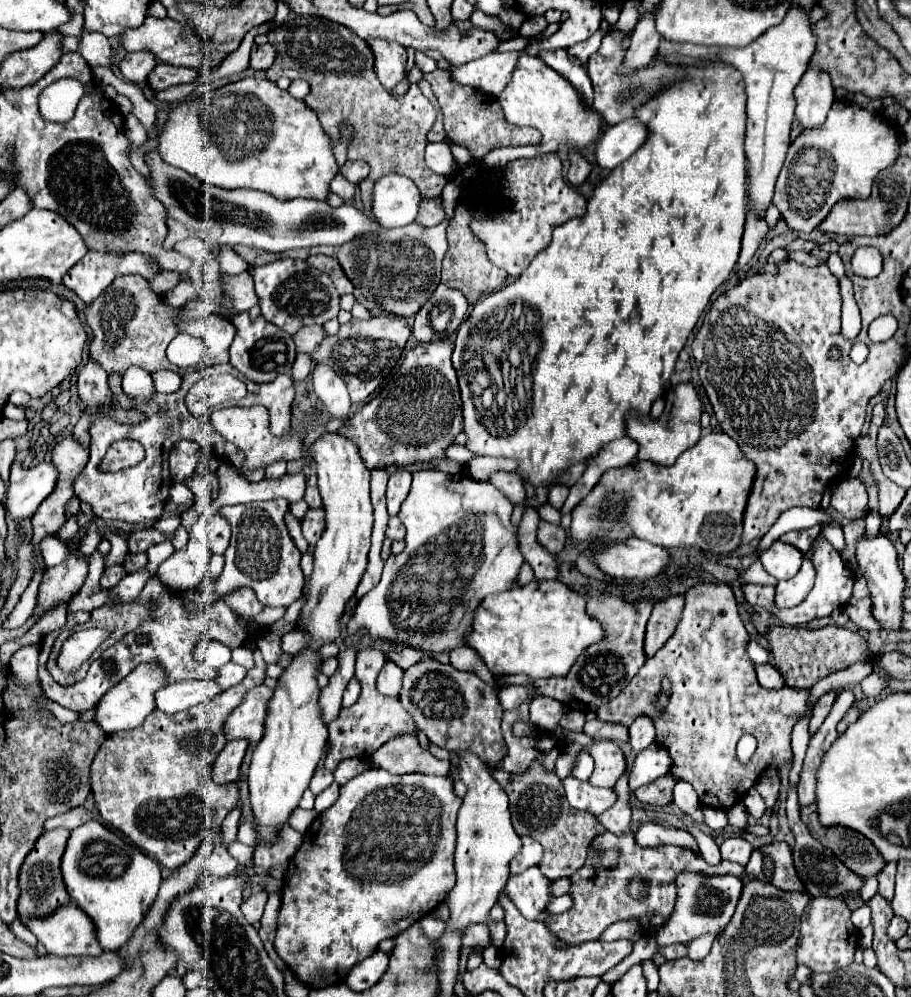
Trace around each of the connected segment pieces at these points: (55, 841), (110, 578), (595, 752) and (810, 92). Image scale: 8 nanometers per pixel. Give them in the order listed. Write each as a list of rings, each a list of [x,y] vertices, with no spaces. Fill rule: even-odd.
[[[52,829],[44,831],[40,839],[36,841],[36,847],[30,851],[28,859],[24,861],[24,867],[20,869],[20,901],[18,901],[18,913],[22,919],[28,917],[46,917],[52,911],[56,911],[62,905],[70,903],[70,895],[66,891],[62,873],[60,873],[60,861],[66,847],[66,841],[70,837],[68,829]]]
[[[122,565],[106,567],[106,571],[104,571],[102,579],[100,579],[100,587],[102,587],[102,589],[112,589],[124,575],[126,575],[126,571],[124,571]]]
[[[594,741],[590,747],[590,755],[594,759],[594,773],[590,775],[590,783],[594,787],[614,787],[618,777],[626,769],[626,757],[616,741]]]
[[[810,67],[796,85],[794,95],[796,119],[800,121],[802,129],[820,127],[834,103],[834,87],[830,75],[820,67]]]

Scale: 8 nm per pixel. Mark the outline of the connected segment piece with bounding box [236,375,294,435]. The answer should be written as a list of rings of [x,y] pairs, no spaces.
[[[278,375],[272,383],[254,383],[242,377],[248,397],[237,406],[262,405],[270,413],[270,433],[284,435],[290,429],[290,407],[294,403],[294,381],[288,375]]]

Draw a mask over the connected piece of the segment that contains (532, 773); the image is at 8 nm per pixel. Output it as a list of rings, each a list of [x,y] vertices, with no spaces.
[[[538,761],[528,767],[528,771],[520,775],[512,775],[506,771],[496,771],[492,777],[504,787],[504,791],[510,797],[510,813],[512,813],[512,825],[518,835],[530,835],[544,847],[544,857],[540,859],[540,871],[550,881],[570,877],[576,873],[584,861],[588,845],[604,827],[596,821],[592,813],[576,811],[568,805],[564,787],[556,773],[544,769]]]

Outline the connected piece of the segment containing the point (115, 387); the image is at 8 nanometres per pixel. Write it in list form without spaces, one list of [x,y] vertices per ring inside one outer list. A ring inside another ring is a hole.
[[[113,373],[108,377],[108,385],[119,401],[119,405],[122,405],[122,409],[128,409],[128,399],[126,399],[126,395],[122,391],[121,382],[122,376],[118,373]]]

